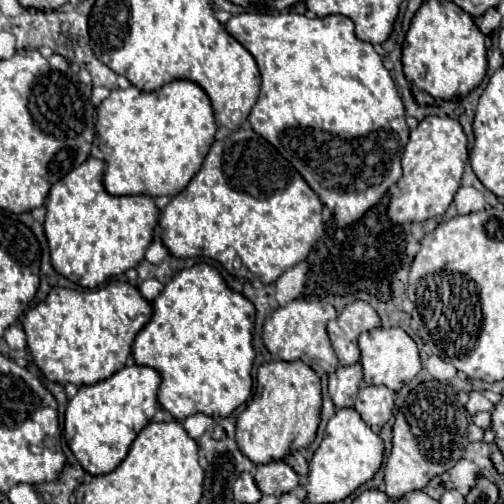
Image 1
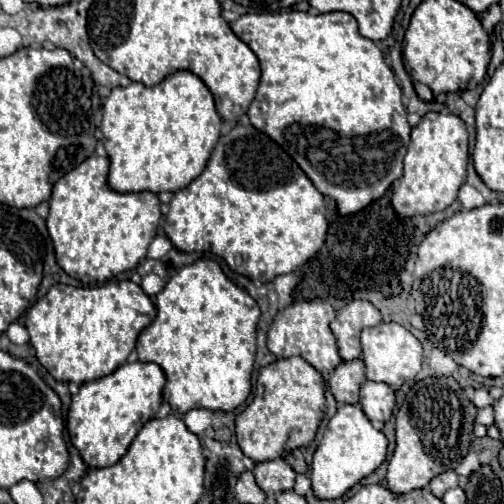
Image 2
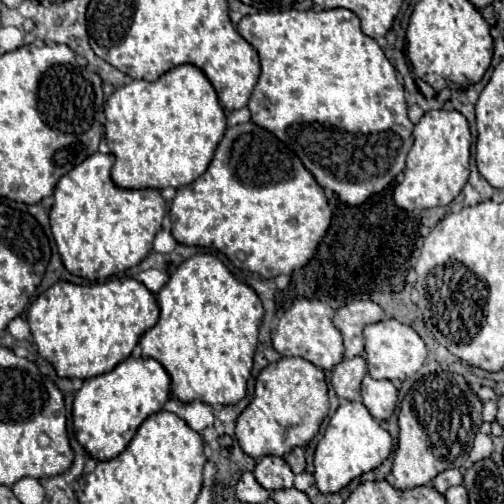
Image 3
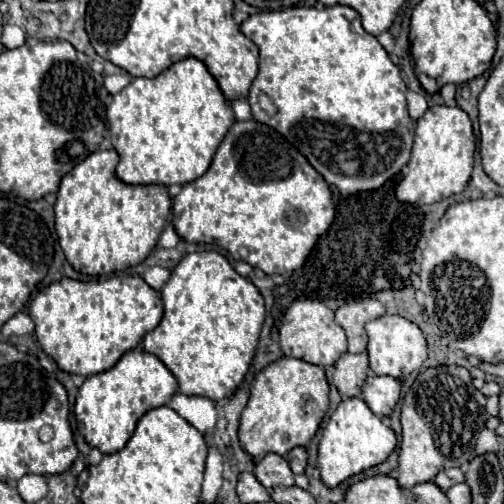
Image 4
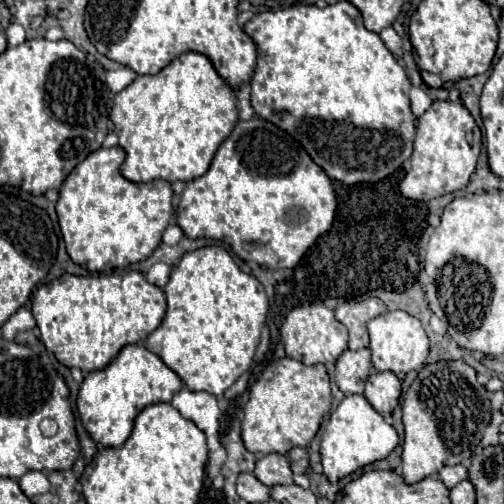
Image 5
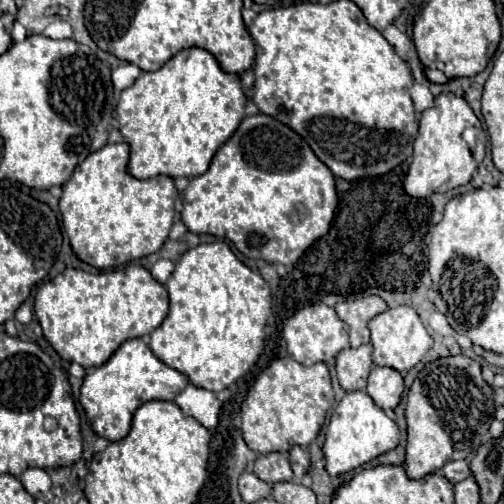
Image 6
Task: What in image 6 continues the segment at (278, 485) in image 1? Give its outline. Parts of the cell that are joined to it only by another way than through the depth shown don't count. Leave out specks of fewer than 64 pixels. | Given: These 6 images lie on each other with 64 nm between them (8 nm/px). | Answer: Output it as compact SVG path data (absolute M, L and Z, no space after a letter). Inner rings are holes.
M270 452L270 454L260 456L254 464L254 474L268 484L292 480L292 468L288 462L288 454L286 452Z

